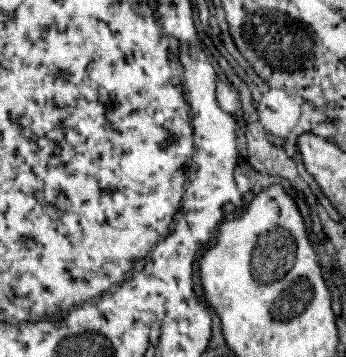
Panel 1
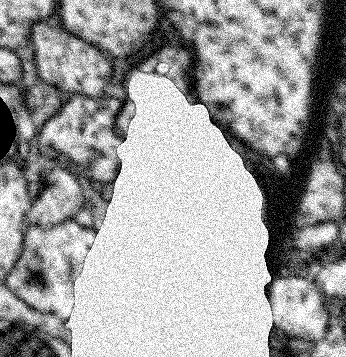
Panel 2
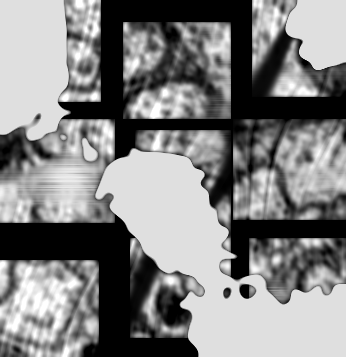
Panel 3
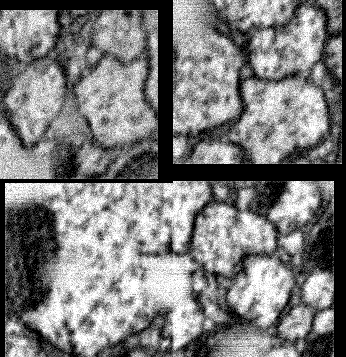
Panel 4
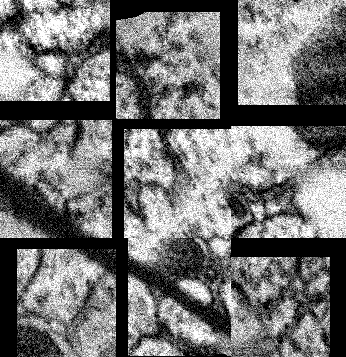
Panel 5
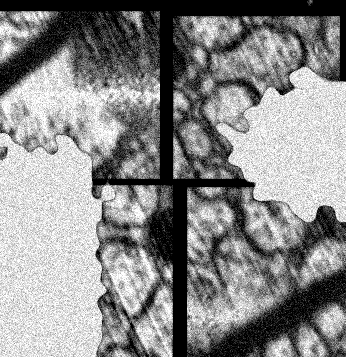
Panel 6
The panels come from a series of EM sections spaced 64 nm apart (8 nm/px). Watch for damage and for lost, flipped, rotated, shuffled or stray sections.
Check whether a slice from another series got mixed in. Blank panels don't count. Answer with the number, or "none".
1

